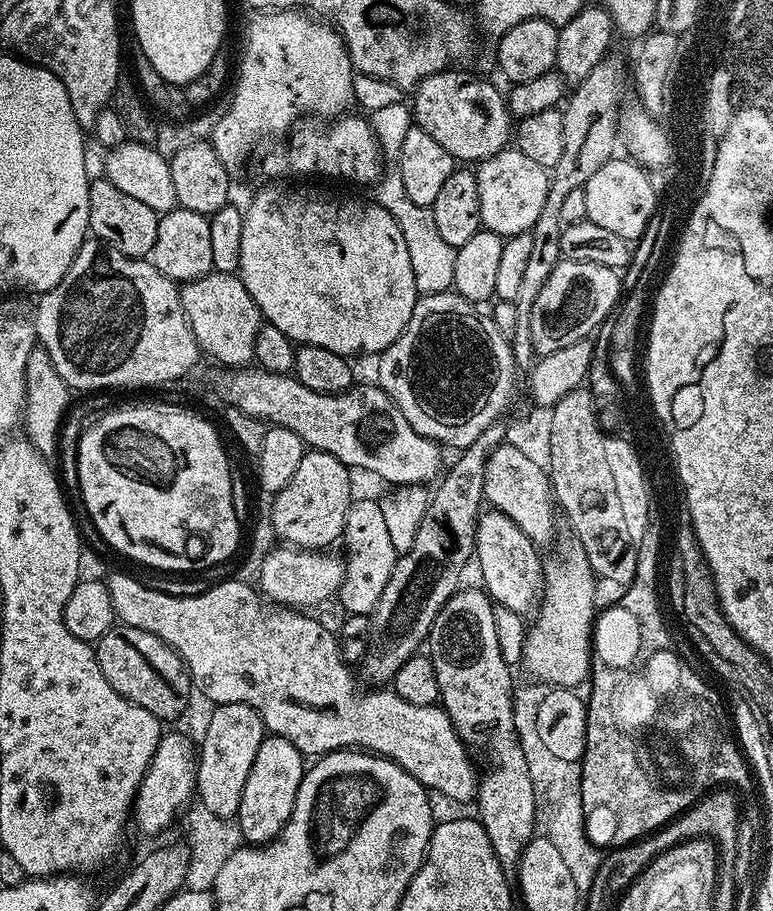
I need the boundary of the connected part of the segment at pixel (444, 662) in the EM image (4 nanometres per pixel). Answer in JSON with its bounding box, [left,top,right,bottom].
[426,587,537,882]

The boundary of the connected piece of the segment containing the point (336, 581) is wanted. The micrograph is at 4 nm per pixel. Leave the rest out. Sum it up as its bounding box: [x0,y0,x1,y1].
[258,546,344,610]

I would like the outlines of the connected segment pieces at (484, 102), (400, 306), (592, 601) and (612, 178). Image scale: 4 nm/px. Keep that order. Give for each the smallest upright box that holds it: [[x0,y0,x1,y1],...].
[[411,70,514,162],[238,238,418,358],[522,546,598,689],[583,158,658,242]]

